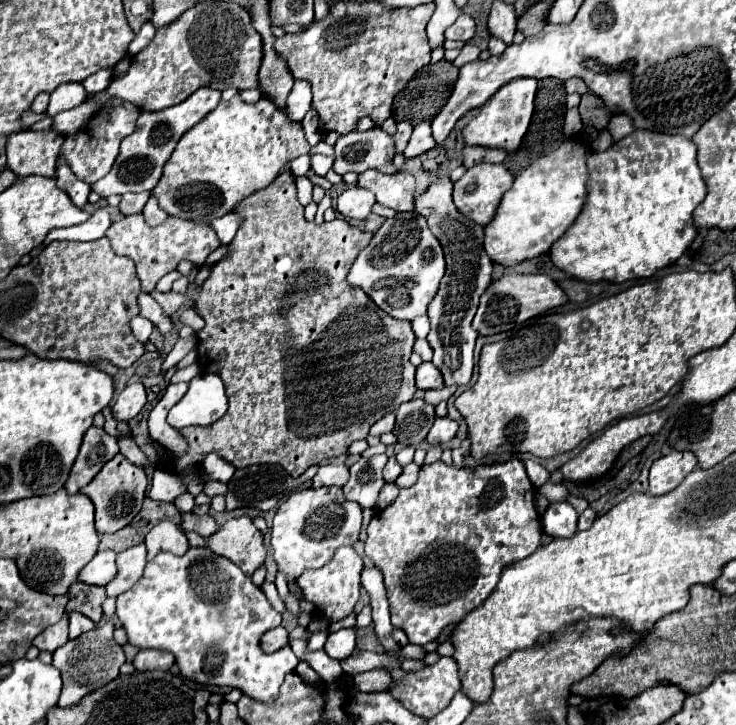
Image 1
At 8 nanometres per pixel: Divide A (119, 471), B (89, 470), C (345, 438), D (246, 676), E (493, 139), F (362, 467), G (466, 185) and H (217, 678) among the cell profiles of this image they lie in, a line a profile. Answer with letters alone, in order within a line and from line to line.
A
B
C
D H
E
F
G

